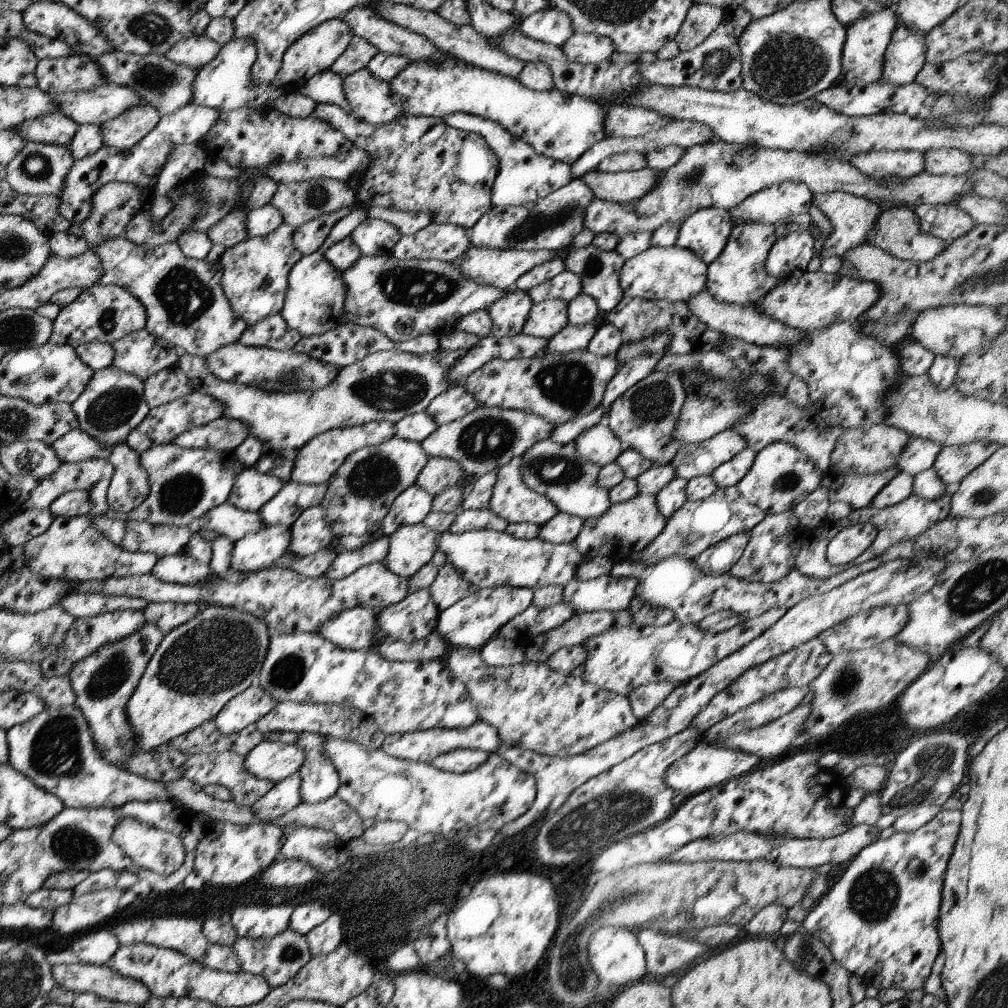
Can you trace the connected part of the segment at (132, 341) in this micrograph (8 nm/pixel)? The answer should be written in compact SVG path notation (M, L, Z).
M145 328L131 332L110 345L114 352L111 365L143 381L150 374L175 365L180 355L174 345L149 334Z

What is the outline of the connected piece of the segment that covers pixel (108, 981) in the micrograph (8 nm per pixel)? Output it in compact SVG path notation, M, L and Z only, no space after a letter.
M61 964L52 967L52 977L61 992L76 994L94 990L105 1000L138 1007L151 997L141 982L109 970L106 964L91 968L80 964Z

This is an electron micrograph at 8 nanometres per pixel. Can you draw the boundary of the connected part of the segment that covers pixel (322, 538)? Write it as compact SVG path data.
M319 505L303 510L291 524L290 531L287 552L301 558L328 547L332 537L329 526L325 524L325 510Z

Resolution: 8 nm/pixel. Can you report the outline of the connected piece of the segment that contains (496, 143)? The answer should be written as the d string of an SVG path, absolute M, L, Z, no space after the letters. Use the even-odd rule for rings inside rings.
M465 113L442 116L438 121L457 130L481 136L497 157L497 174L491 187L491 202L495 207L519 206L551 194L571 181L564 162L537 154L525 141L508 133L499 123Z

